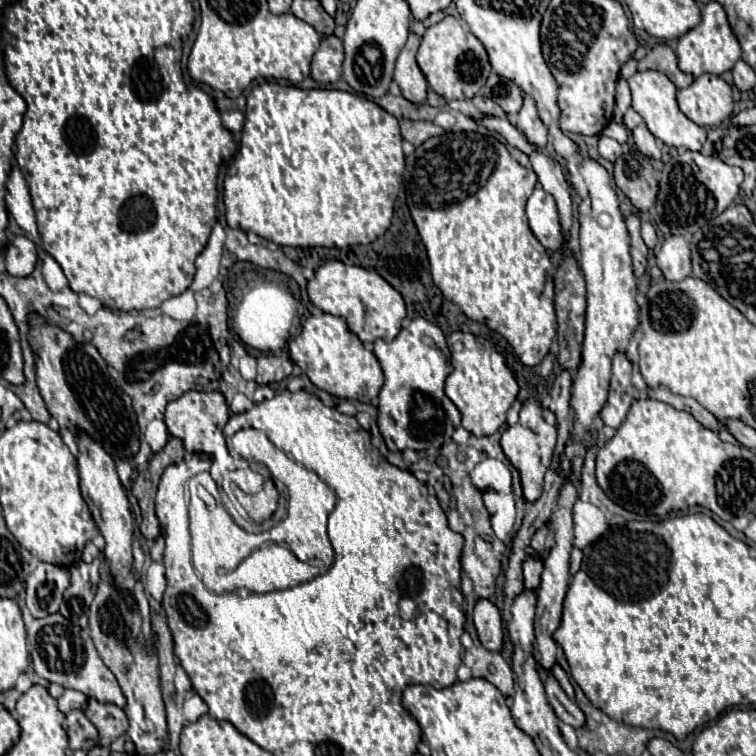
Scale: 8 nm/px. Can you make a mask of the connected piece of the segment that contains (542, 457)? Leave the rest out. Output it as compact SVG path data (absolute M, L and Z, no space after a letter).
M533 399L523 403L523 409L519 413L519 423L509 427L501 435L501 449L511 461L511 465L521 475L521 487L523 487L523 499L529 503L535 503L543 493L543 475L551 465L553 449L557 441L557 423L555 415L549 409L541 409L541 405Z

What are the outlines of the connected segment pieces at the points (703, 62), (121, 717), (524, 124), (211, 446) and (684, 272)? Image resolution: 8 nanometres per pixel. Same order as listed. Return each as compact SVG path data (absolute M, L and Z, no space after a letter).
M709 1L701 7L701 15L703 15L701 23L695 29L687 31L683 37L679 37L679 43L677 43L679 69L683 73L695 75L695 77L699 77L703 73L721 75L725 71L731 71L735 61L741 57L741 47L739 47L739 41L727 23L725 9L717 1Z
M95 699L89 701L89 707L85 709L85 715L99 729L99 739L101 739L103 747L109 747L117 737L125 735L125 731L129 727L123 709L119 709L115 705L109 705L109 703L103 705Z
M525 95L523 97L523 107L519 111L517 117L517 129L525 135L525 139L535 145L539 151L543 151L547 147L547 127L543 125L543 121L537 115L537 107L535 101Z
M187 391L179 399L171 401L165 411L165 425L171 433L171 437L181 439L189 453L207 453L215 459L225 457L225 465L233 461L229 457L229 451L225 447L225 437L223 437L223 427L225 427L227 419L229 419L229 407L227 407L225 397L219 391L211 391L211 393Z
M671 235L665 239L661 249L655 253L655 261L667 281L681 281L691 275L689 243L681 235Z

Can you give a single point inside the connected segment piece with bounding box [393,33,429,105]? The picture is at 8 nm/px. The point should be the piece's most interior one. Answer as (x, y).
(413, 84)

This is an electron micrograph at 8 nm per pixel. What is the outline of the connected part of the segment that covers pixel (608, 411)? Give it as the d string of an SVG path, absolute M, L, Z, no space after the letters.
M615 353L612 359L612 377L607 403L601 409L601 419L605 425L617 429L627 415L633 401L632 364L625 353Z

